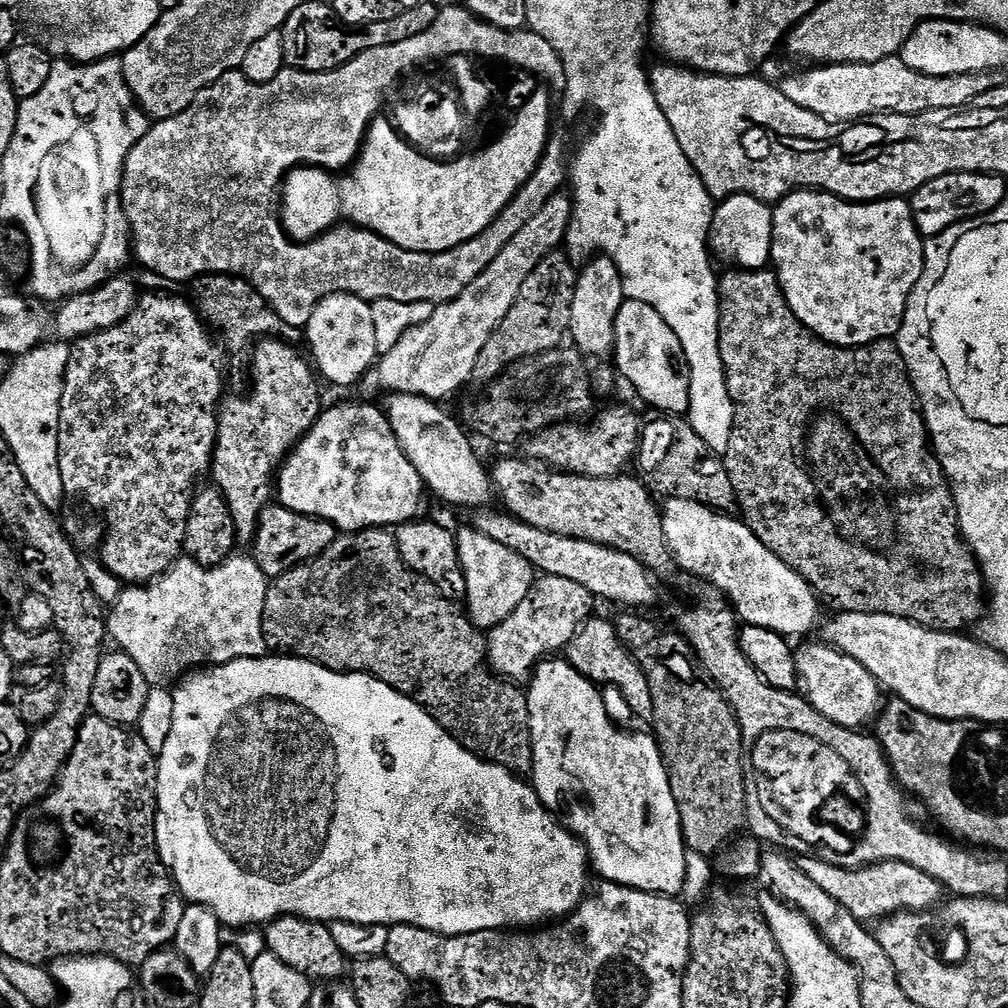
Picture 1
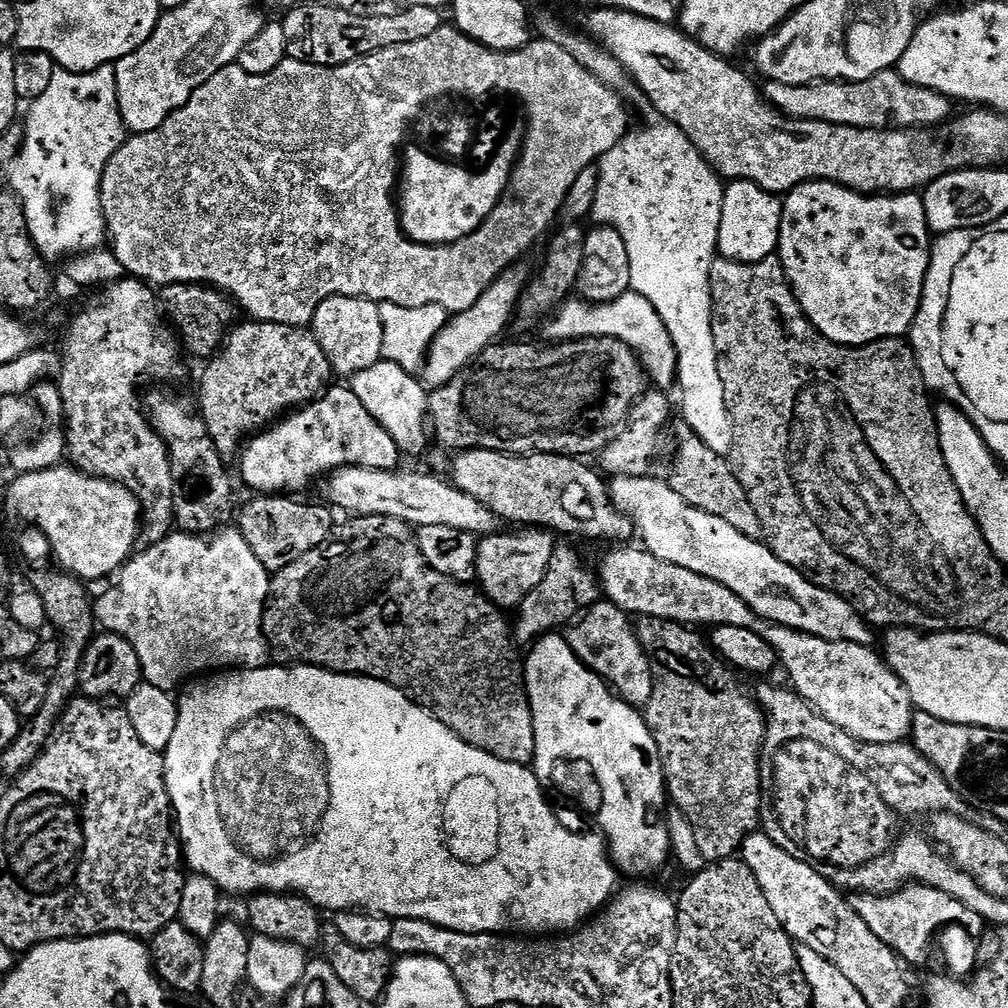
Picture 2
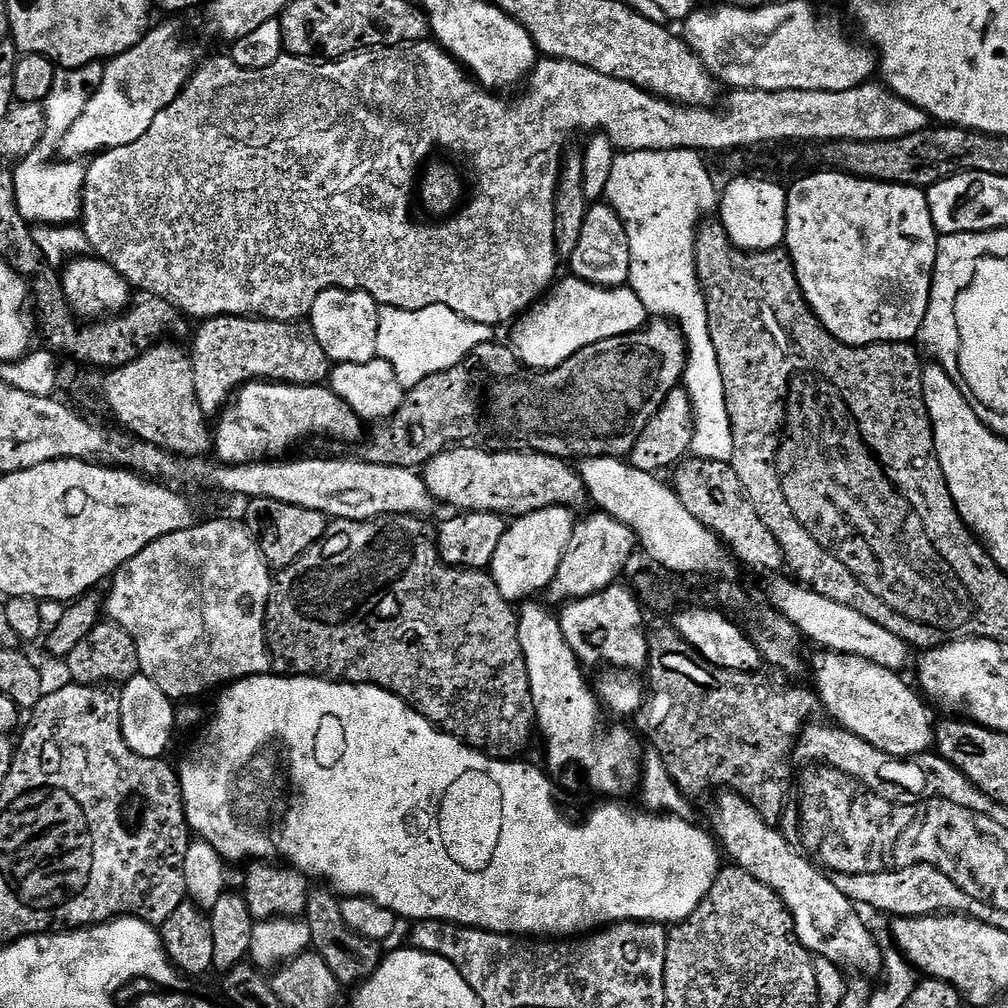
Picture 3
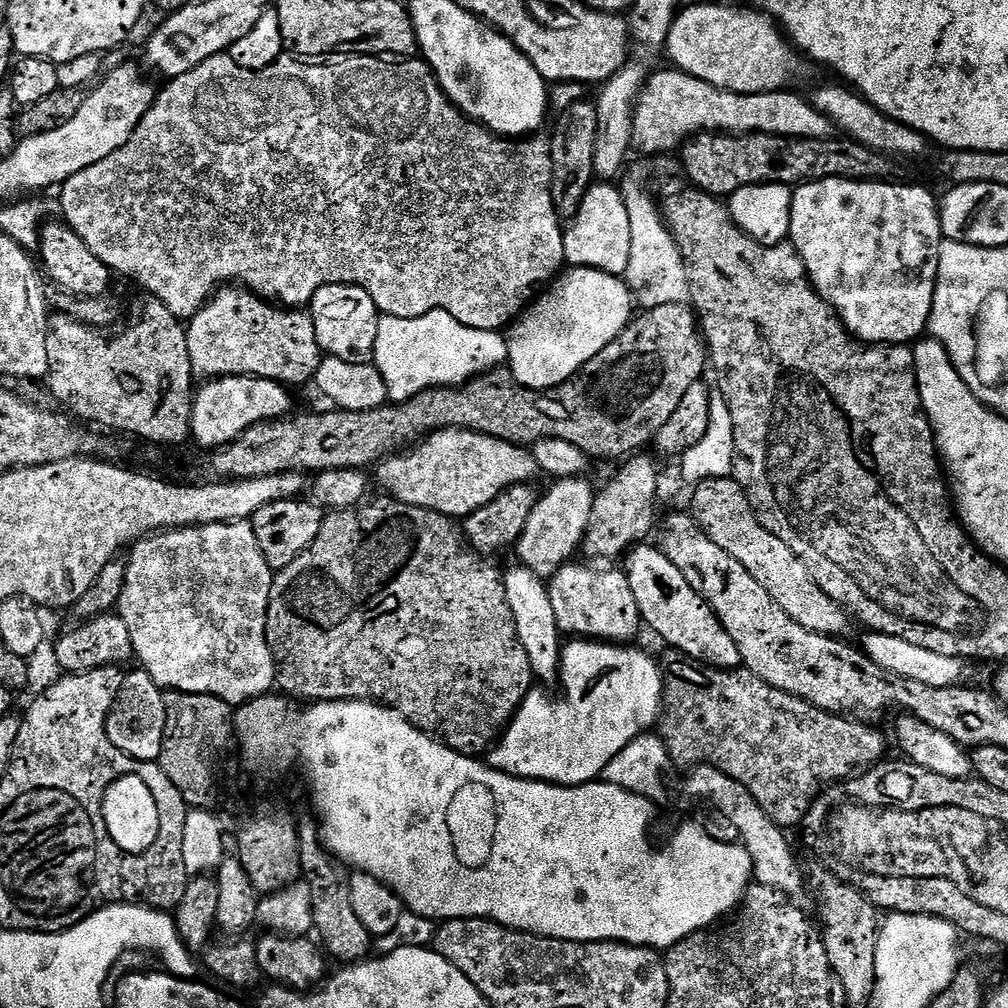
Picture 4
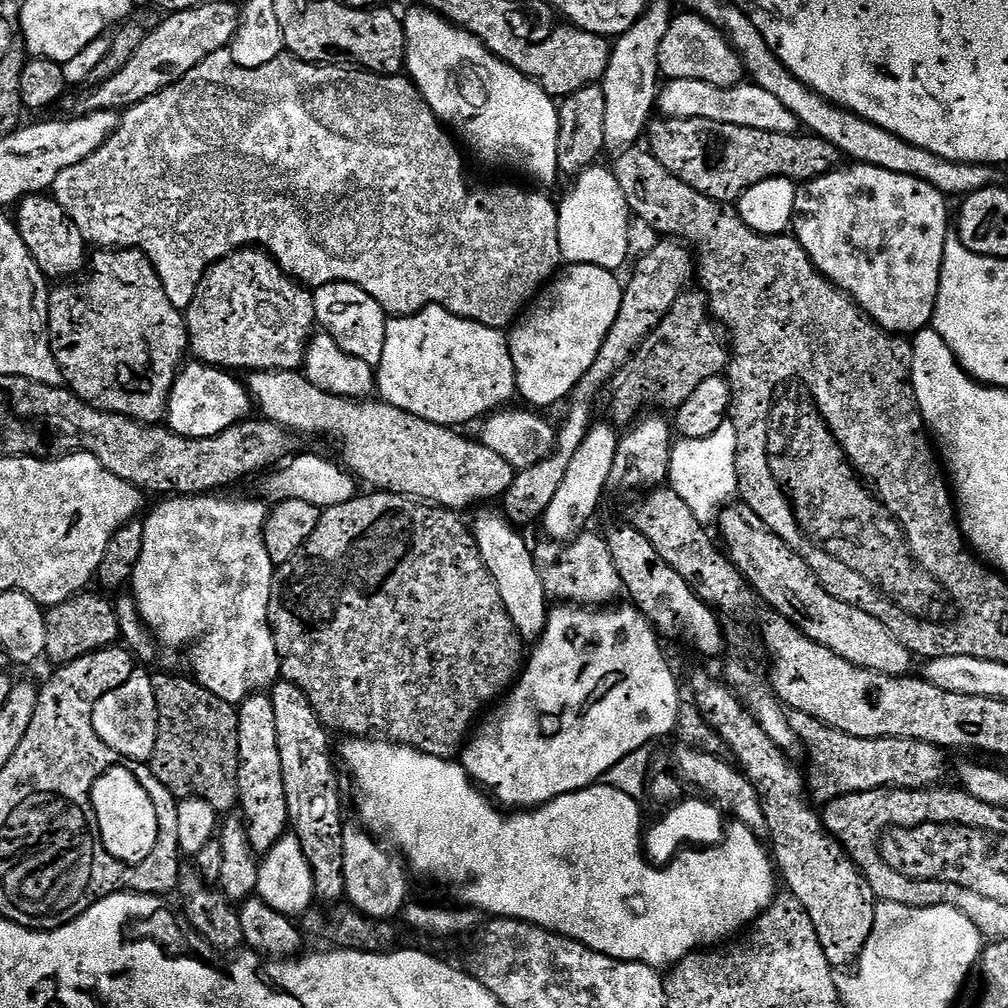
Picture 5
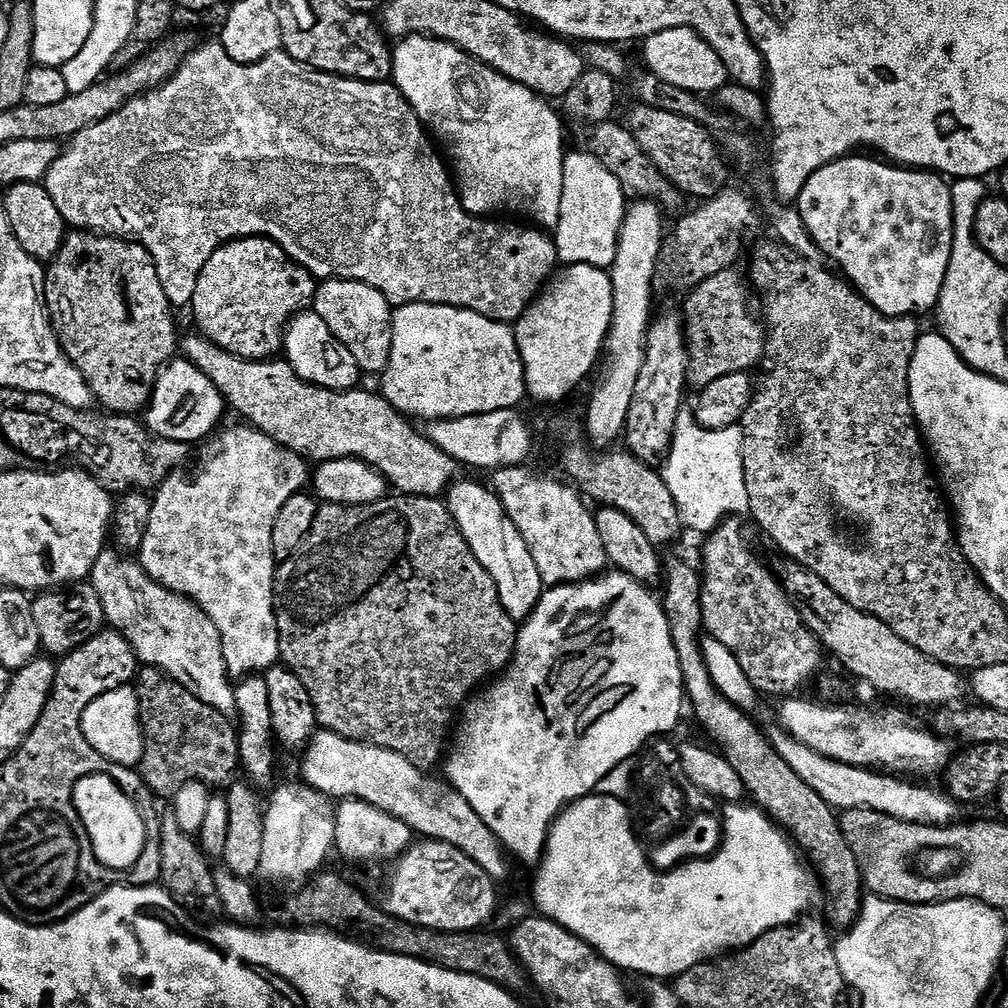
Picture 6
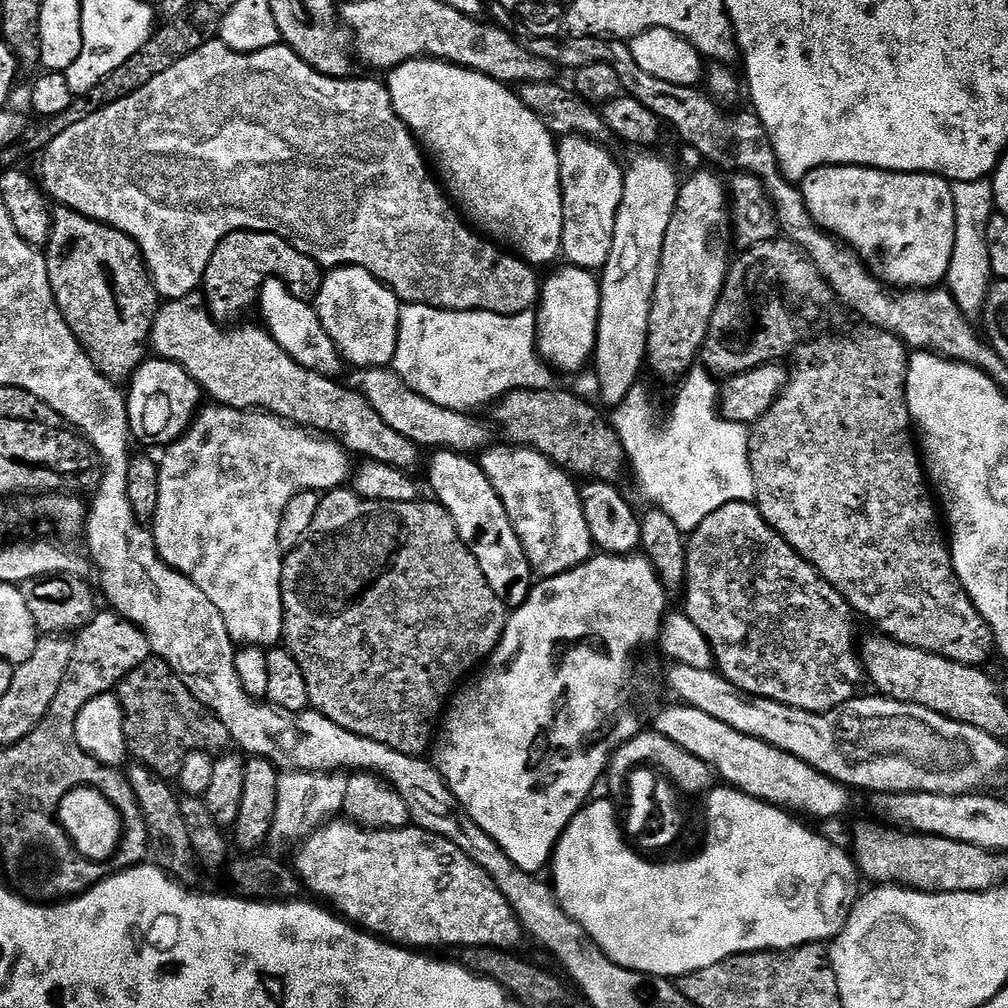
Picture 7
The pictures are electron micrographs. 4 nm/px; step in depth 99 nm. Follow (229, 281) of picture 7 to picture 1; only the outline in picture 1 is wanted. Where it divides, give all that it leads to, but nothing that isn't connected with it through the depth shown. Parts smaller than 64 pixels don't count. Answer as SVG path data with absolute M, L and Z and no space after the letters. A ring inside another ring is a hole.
M261 339L250 356L252 389L248 396L221 399L216 413L211 483L226 498L237 541L244 546L251 545L256 538L260 514L274 496L274 477L280 465L296 443L312 429L322 411L317 373L309 357L301 352L283 340Z

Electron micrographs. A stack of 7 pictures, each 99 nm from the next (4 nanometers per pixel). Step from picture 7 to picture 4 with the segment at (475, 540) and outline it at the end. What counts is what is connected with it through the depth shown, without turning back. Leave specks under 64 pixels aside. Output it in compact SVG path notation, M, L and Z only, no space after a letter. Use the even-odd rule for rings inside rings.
M515 567L509 572L505 571L503 577L506 586L506 602L510 606L510 614L514 614L514 626L518 630L522 650L526 650L526 658L530 658L532 675L537 681L555 681L560 670L562 633L554 618L554 606L550 606L548 585L528 568Z

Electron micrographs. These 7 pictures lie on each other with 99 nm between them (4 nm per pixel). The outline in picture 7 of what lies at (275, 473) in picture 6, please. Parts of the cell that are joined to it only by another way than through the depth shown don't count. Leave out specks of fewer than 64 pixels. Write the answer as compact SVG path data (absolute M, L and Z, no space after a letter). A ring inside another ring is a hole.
M207 406L201 407L199 411L197 411L196 419L192 421L192 425L190 425L188 431L174 443L167 445L167 447L163 449L164 457L159 457L160 485L158 486L158 510L156 511L156 517L150 521L150 531L154 538L154 542L156 543L158 554L162 559L165 560L174 571L181 572L183 576L191 578L191 580L198 586L198 590L202 590L202 594L206 594L206 598L210 598L210 602L214 602L214 606L218 606L218 614L222 614L222 618L226 622L226 630L230 630L230 638L232 639L233 644L237 646L255 646L257 648L268 650L273 646L279 645L284 638L284 607L282 606L282 590L280 589L284 556L282 555L282 549L278 542L278 522L282 522L282 510L286 510L286 502L290 502L290 498L294 498L294 494L302 494L303 492L319 492L323 494L329 490L335 490L341 486L347 485L350 480L350 468L348 472L348 459L350 459L350 456L349 453L341 448L335 440L325 438L320 434L313 434L309 429L287 423L281 420L279 416L271 415L263 410L245 410L242 408L226 408L223 406L211 407L212 408L207 408Z

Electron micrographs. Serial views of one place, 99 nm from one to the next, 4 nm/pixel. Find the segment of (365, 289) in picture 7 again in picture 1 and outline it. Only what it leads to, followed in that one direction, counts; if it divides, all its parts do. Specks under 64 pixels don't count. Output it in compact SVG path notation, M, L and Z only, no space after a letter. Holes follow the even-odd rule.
M349 292L328 296L316 305L314 314L310 314L306 340L307 336L307 351L315 371L340 388L359 385L378 359L372 305L361 296L352 296Z

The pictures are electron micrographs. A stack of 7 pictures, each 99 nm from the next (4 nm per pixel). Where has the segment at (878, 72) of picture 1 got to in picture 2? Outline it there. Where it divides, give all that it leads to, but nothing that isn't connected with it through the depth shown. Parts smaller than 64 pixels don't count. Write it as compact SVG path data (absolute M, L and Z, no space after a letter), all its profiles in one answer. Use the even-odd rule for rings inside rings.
M889 70L874 74L862 82L817 82L802 86L765 83L763 99L777 112L794 120L817 120L827 124L841 124L851 128L906 128L909 130L932 130L945 120L953 119L953 101L934 90L914 86L901 78L899 71Z

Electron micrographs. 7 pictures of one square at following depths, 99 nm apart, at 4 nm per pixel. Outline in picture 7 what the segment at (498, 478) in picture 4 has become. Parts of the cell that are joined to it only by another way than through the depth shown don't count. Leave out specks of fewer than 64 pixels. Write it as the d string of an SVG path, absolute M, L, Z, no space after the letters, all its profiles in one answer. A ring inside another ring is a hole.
M193 294L186 298L161 303L156 313L156 320L152 323L150 348L151 351L156 351L153 353L159 359L169 360L182 366L182 370L186 370L186 374L190 374L190 378L194 378L201 393L208 395L209 392L216 399L213 401L217 405L226 408L263 410L271 415L279 416L287 423L309 429L316 434L323 434L325 437L335 440L341 448L349 453L357 452L360 458L377 460L386 466L412 470L412 467L419 462L422 452L418 445L410 442L410 438L402 438L402 434L398 434L398 430L386 426L386 422L382 422L382 418L378 418L378 414L372 409L370 402L366 402L366 398L362 398L362 394L352 391L335 379L318 374L314 370L294 362L294 358L290 358L290 354L286 354L286 350L282 350L282 346L278 346L272 333L263 327L255 328L254 325L248 324L245 328L228 328L232 327L221 326L213 320L203 295Z

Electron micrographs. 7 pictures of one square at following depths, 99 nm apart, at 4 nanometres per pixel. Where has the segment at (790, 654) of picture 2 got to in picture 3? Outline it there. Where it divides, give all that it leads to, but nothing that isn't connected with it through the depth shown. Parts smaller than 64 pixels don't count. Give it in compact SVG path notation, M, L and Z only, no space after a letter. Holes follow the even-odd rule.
M827 650L817 651L817 656L812 660L812 676L816 679L816 685L814 685L814 691L817 696L820 697L820 703L823 706L823 709L829 712L830 715L833 716L835 723L839 725L839 727L843 728L845 732L853 732L855 736L858 738L862 738L864 740L865 745L870 748L876 748L879 752L885 752L886 754L890 754L891 756L899 756L901 758L911 758L913 756L919 756L921 754L927 753L929 749L933 747L936 743L936 724L934 723L934 719L932 720L932 716L928 713L929 705L925 703L923 699L918 695L917 689L907 684L903 679L905 678L899 672L891 672L890 670L886 670L882 666L878 666L874 662L870 662L866 658L858 658L857 656L851 656L850 654L846 654L845 652L829 652Z

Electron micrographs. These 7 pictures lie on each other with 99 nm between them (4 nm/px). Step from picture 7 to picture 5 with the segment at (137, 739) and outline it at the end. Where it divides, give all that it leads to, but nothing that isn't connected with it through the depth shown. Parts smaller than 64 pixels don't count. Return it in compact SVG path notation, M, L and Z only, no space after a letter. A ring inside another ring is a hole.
M158 674L152 676L154 694L158 702L158 742L154 742L154 754L150 767L158 778L158 782L162 782L162 786L166 786L166 790L170 790L173 796L180 800L205 800L210 802L210 806L214 806L217 814L228 814L237 807L240 798L238 790L238 708L230 702L222 702L222 698L218 698L213 692L197 684L195 679L185 676L158 676Z

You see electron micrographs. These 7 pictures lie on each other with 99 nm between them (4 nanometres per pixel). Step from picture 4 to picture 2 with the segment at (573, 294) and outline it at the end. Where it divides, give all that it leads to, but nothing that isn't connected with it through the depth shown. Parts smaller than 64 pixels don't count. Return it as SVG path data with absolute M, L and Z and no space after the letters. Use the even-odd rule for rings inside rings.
M629 290L605 304L572 303L565 303L562 311L557 310L547 317L543 328L545 327L544 332L549 336L549 341L560 342L565 337L613 336L614 339L630 346L633 352L639 356L647 379L651 383L653 380L656 383L653 385L657 389L668 390L671 384L673 387L677 383L676 347L658 314L658 310L654 310L654 306L650 306L650 302L646 302L646 298L642 298L642 294Z

